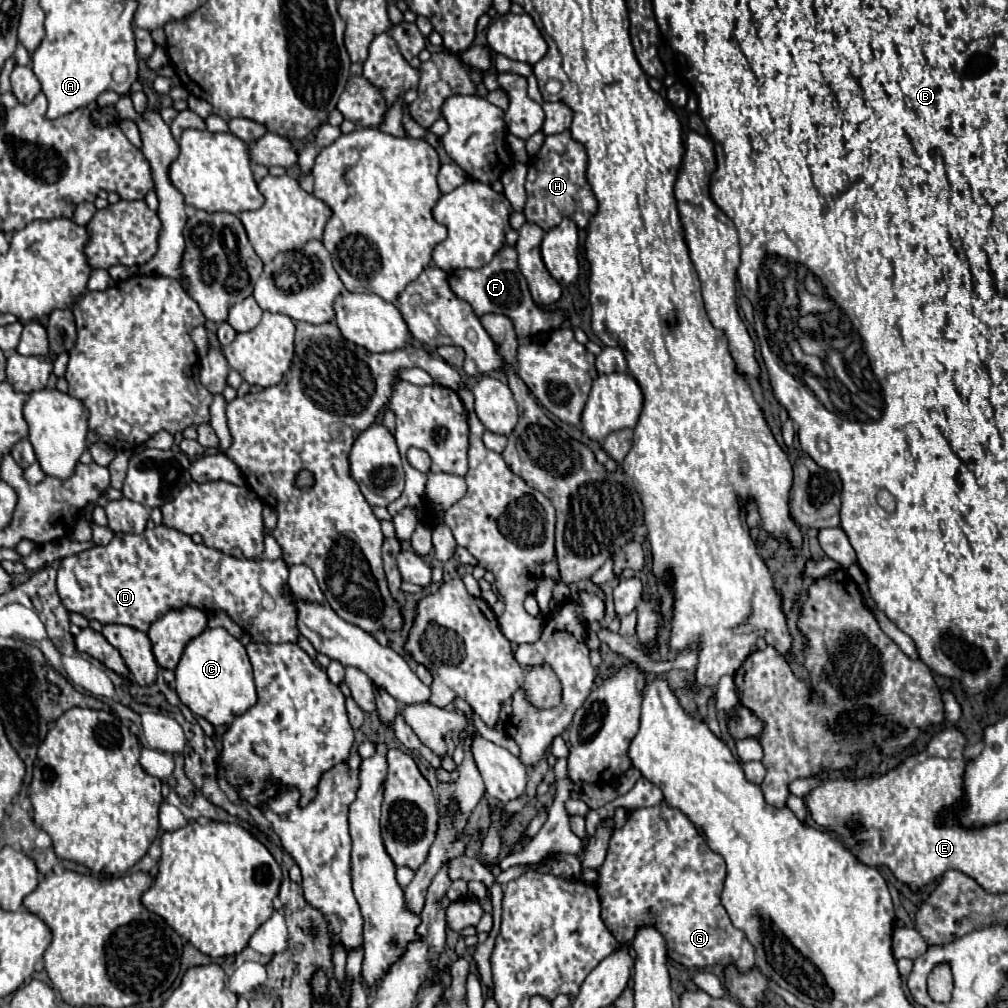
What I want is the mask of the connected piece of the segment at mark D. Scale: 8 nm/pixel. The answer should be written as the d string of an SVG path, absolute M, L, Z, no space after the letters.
M164 524L154 530L144 530L142 534L114 534L112 542L106 546L92 546L84 552L66 556L58 566L56 580L58 596L68 612L78 612L86 620L98 620L106 624L124 624L142 632L148 632L150 624L162 618L166 612L192 606L204 612L226 612L252 642L278 644L278 642L298 642L300 632L296 626L298 610L288 592L288 566L284 560L246 560L228 556L206 544L194 544L188 534L182 534Z

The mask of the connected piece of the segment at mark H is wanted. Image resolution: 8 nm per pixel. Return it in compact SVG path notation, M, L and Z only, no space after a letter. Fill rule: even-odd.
M568 130L546 136L542 148L530 158L526 192L528 200L524 206L524 216L528 222L542 226L542 230L550 230L558 226L562 218L574 218L578 228L588 228L598 204L586 182L586 148L576 142Z

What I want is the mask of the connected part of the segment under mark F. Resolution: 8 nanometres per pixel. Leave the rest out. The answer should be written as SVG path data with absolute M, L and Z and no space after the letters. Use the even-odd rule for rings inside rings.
M502 246L494 260L478 270L454 270L448 276L450 282L450 290L464 302L468 302L474 310L476 316L484 316L488 312L494 314L504 314L512 320L518 338L528 338L534 336L538 332L552 332L558 330L560 324L566 320L566 314L562 310L544 310L540 308L528 290L528 284L522 276L522 272L518 270L518 262L516 262L516 250L512 246Z

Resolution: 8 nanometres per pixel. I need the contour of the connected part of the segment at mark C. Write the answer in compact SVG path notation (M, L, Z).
M206 628L184 650L176 670L174 688L180 700L198 716L204 716L210 724L232 724L236 716L242 716L256 704L256 686L252 678L252 666L248 654L238 638L230 636L224 628Z

